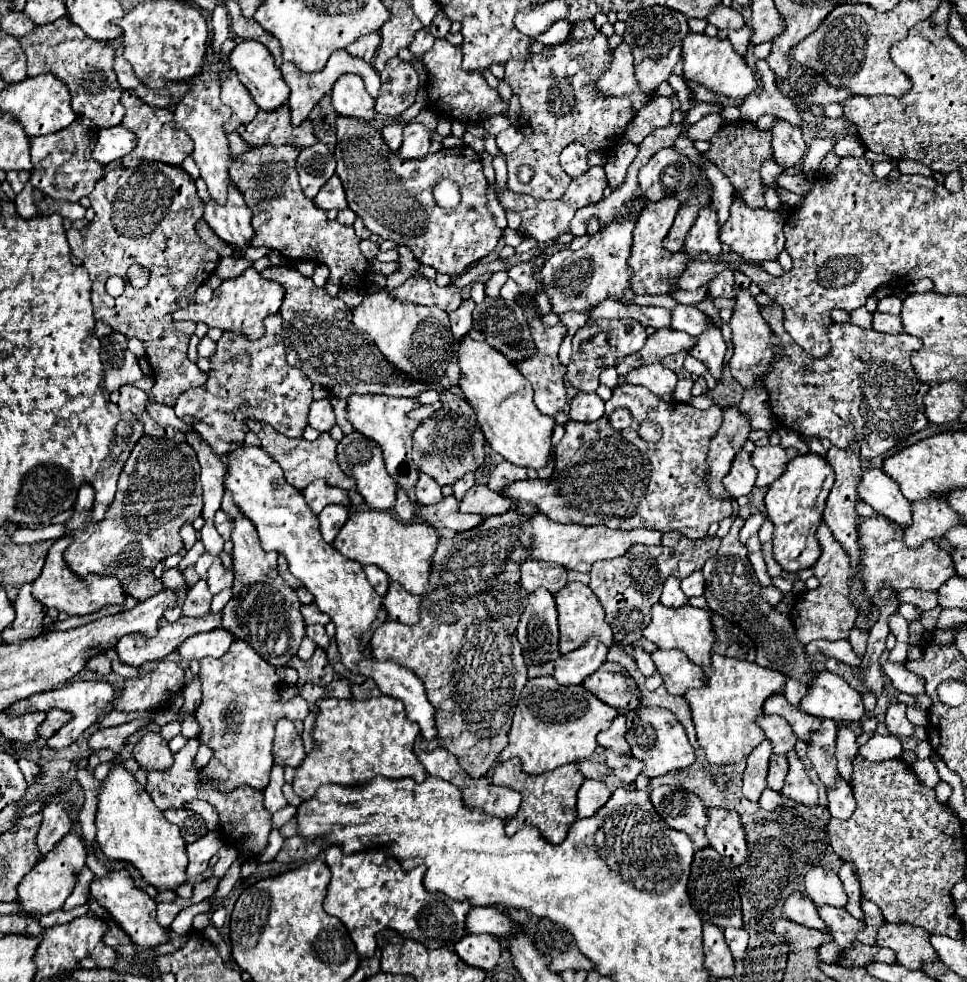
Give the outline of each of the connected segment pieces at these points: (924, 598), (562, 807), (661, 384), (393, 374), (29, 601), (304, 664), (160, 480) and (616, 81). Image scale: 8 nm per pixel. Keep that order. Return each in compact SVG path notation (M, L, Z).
M907 589L901 593L901 603L911 603L915 605L921 613L937 607L937 593L933 591L915 591L915 589Z
M509 759L505 763L499 763L493 771L491 781L495 785L503 785L503 787L511 787L515 791L521 793L523 803L519 809L519 815L511 821L505 823L505 831L509 835L517 833L523 825L533 825L541 831L541 835L549 841L549 843L563 843L565 835L569 831L569 827L573 825L573 821L577 821L577 791L583 785L585 777L577 771L577 767L571 765L563 765L551 773L543 773L543 775L527 775L521 769L521 761L519 759Z
M653 363L653 365L629 371L627 381L631 385L643 385L657 397L663 397L663 395L673 395L677 375L671 369L663 367L661 363Z
M269 267L261 273L265 279L271 279L275 283L281 283L285 287L285 299L281 305L281 317L283 317L283 341L287 345L287 361L293 367L303 369L303 373L313 381L313 383L321 383L333 397L339 399L347 399L353 393L381 393L381 395L389 395L389 397L419 397L419 393L427 391L427 389L435 389L435 391L447 391L451 385L437 381L437 383L423 383L423 381L411 381L409 377L403 377L399 373L399 369L395 369L395 365L391 365L383 355L379 355L379 349L375 349L375 343L367 337L367 333L363 333L363 339L355 339L355 335L349 333L351 329L351 309L339 299L339 297L331 297L327 295L325 289L315 287L311 277L301 275L297 269L291 267Z
M23 585L19 589L17 601L15 601L15 621L1 633L3 643L15 643L15 641L23 641L29 637L39 637L39 633L43 633L43 605L39 605L39 601L33 599L31 595L31 585Z
M317 649L315 655L309 659L309 661L301 661L299 657L293 657L289 661L291 667L297 669L299 673L299 683L297 687L305 685L307 681L309 683L317 683L317 685L329 685L333 679L339 679L341 675L335 673L335 669L327 663L327 657L325 657L325 651L323 649Z
M143 435L131 451L115 499L99 523L91 521L93 487L81 485L73 515L65 521L65 535L73 535L73 543L65 549L69 569L79 577L95 573L129 581L141 571L153 571L165 557L179 553L183 549L179 529L203 513L199 473L197 455L187 443Z
M621 43L613 49L613 61L607 69L607 73L597 81L597 89L603 95L611 97L629 97L633 101L635 111L643 109L649 101L645 93L641 93L635 71L633 71L633 55L631 47L627 43Z

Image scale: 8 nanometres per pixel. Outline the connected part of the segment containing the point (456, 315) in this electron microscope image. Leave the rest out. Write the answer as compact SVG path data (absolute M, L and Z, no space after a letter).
M467 299L467 301L461 303L461 307L457 311L453 311L449 315L449 319L451 319L451 331L453 331L455 339L463 339L473 329L473 317L471 317L473 309L475 309L473 299Z

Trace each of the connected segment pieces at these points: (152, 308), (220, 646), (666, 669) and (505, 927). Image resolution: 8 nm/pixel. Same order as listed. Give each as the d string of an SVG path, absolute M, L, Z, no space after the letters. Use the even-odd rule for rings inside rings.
M143 163L131 169L109 169L107 175L95 185L89 199L91 207L95 209L95 219L83 229L69 229L67 241L71 253L83 261L83 267L91 275L93 281L91 299L95 319L107 323L111 329L119 333L125 333L129 339L137 337L145 343L147 359L155 375L155 385L151 393L157 403L173 407L183 391L191 387L201 387L207 381L207 375L187 357L187 347L191 339L189 335L193 335L195 325L173 321L171 315L177 309L195 303L197 289L211 277L211 273L217 269L219 263L219 255L213 249L209 249L195 231L197 221L203 217L203 201L197 195L195 181L191 181L189 173L183 171L181 167L173 167L167 163ZM133 263L139 263L141 267L151 271L149 285L143 289L133 289L125 275ZM113 275L123 277L127 283L121 297L111 297L105 291L105 281Z
M213 629L183 641L183 645L179 647L179 655L183 661L193 661L203 657L223 657L223 653L227 653L233 641L235 637L231 637L231 633L227 633L225 629Z
M679 649L655 651L651 653L659 673L663 675L663 685L671 695L683 695L691 687L699 687L705 681L703 667L691 663Z
M473 907L467 915L469 933L489 933L489 935L507 935L517 923L513 923L505 911L497 907Z

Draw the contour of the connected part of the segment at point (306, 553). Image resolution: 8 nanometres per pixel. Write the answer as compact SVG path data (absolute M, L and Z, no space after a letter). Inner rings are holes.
M237 445L237 449L229 451L227 475L223 479L225 489L231 493L233 503L239 511L257 527L261 547L265 551L277 551L287 557L289 571L303 581L303 585L315 595L315 605L331 617L337 629L337 647L341 653L341 661L353 673L371 677L383 695L401 699L407 711L407 717L419 723L423 737L435 737L435 719L433 705L425 695L423 681L417 675L407 673L405 667L393 661L371 661L369 655L359 651L359 635L367 631L377 617L381 607L381 597L369 585L363 565L343 557L333 545L325 543L319 533L319 519L311 513L311 507L305 503L301 491L289 485L283 477L283 469L277 461L269 457L261 447L255 445Z

